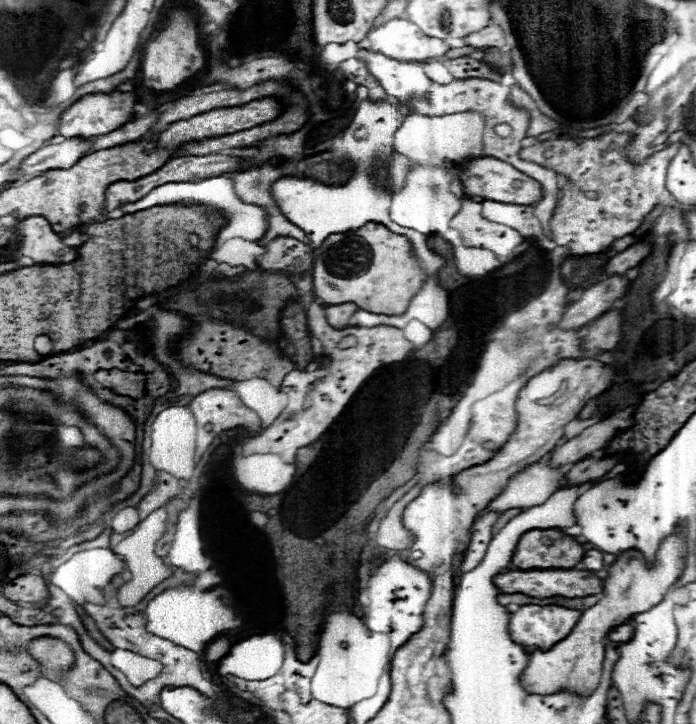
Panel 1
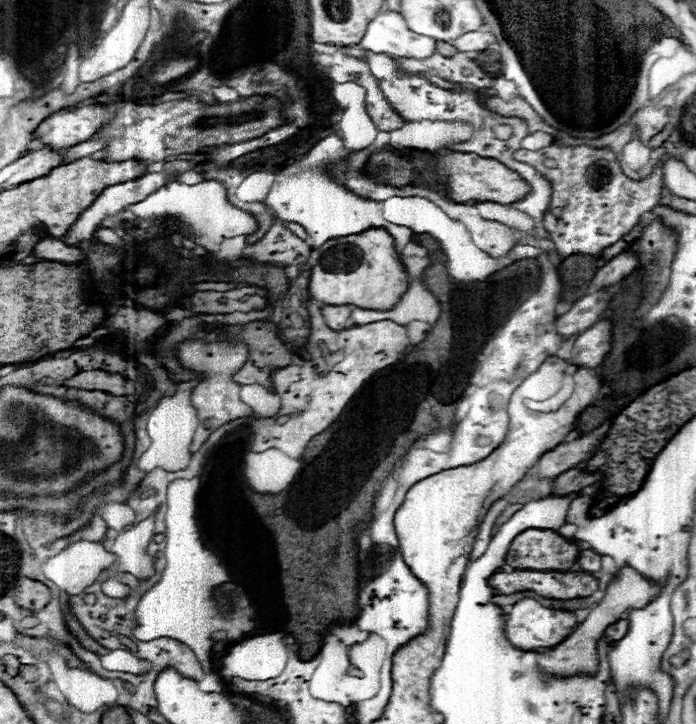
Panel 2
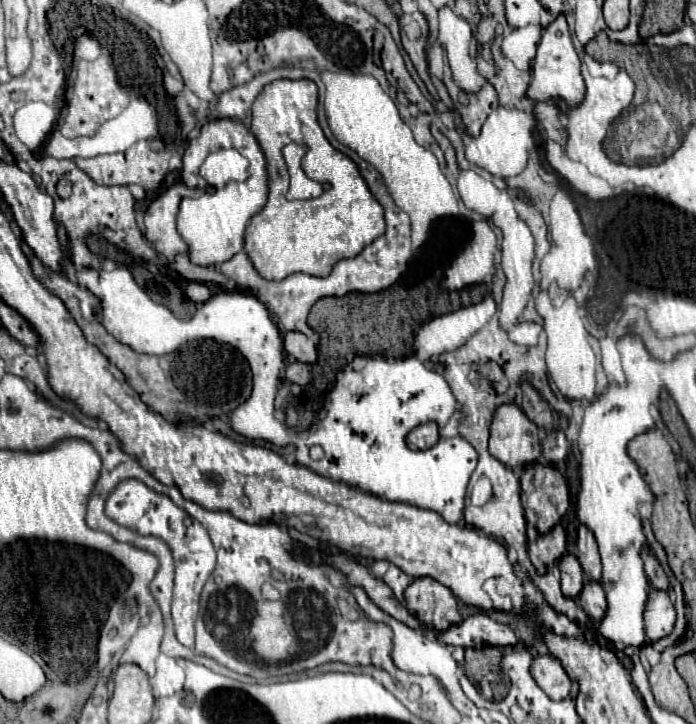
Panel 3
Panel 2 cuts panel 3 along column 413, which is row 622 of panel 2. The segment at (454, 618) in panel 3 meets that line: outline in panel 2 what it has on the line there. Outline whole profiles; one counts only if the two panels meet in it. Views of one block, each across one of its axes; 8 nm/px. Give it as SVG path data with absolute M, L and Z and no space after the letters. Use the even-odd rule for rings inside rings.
M624 568L616 580L610 582L610 586L606 588L604 598L598 602L596 608L592 608L592 612L588 614L588 618L558 646L552 648L550 656L548 654L540 654L540 668L544 672L552 672L552 674L576 674L576 672L586 672L586 674L594 674L598 668L598 656L596 656L596 642L604 636L604 630L614 624L616 620L622 618L622 614L630 608L642 608L648 600L652 600L656 596L660 588L652 582L648 582L644 576L640 576L638 572L632 572L632 568Z

